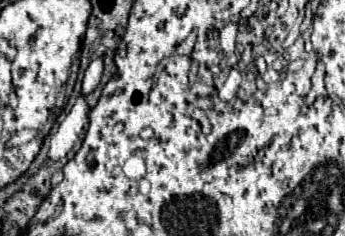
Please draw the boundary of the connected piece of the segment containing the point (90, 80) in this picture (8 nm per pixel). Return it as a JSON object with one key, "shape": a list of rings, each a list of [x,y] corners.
{"shape":[[[96,58],[90,62],[90,66],[86,68],[86,76],[84,76],[84,82],[82,82],[82,94],[90,94],[98,84],[100,84],[100,78],[102,78],[102,70],[104,70],[104,60],[102,58]]]}

